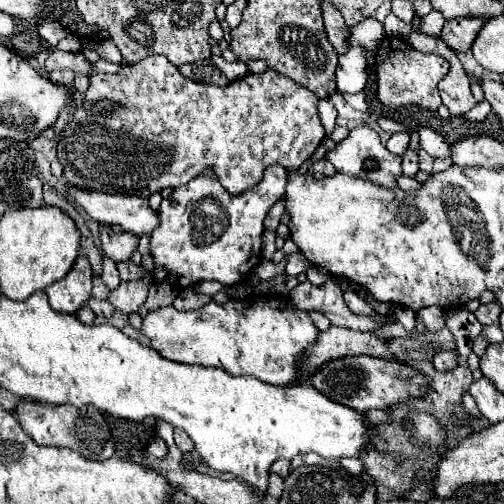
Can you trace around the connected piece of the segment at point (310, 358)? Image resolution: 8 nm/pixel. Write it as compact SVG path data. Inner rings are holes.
M329 328L319 334L317 344L303 360L303 368L309 372L323 362L343 358L343 356L387 356L391 338L379 338L371 332L355 332L349 328Z

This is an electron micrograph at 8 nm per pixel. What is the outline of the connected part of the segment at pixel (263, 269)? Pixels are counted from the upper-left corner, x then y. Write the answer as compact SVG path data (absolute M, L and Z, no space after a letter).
M287 256L284 257L278 264L273 263L271 260L262 259L259 265L255 268L254 273L262 280L267 281L278 274L285 272L287 258Z

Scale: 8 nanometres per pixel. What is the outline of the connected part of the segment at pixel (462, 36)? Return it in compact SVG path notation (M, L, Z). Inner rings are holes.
M455 18L445 22L443 32L441 32L441 40L457 50L457 52L465 52L471 48L473 40L479 34L479 28L485 24L483 18Z

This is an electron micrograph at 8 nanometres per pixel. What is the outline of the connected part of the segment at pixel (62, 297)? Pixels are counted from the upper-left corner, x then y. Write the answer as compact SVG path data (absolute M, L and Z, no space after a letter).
M79 254L71 272L45 288L51 308L63 314L75 314L91 296L91 280L93 272L89 260L85 254Z

